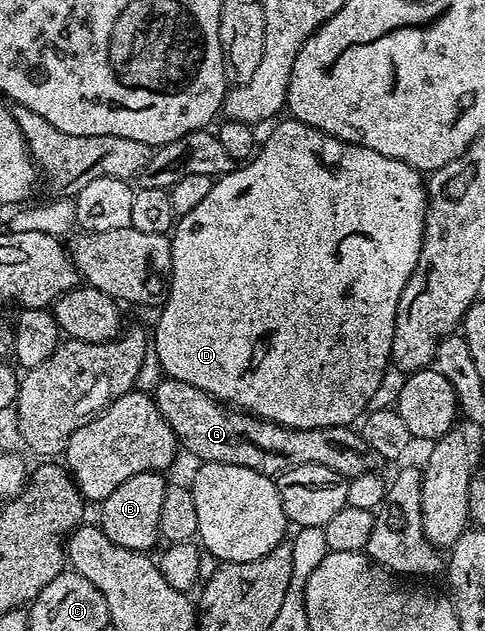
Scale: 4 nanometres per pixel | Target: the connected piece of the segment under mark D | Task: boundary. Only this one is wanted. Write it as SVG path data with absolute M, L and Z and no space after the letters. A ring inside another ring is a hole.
M286 119L278 120L272 126L273 130L269 133L269 138L264 138L263 144L253 154L252 158L240 167L234 167L229 173L214 180L211 191L207 191L203 203L195 207L195 211L184 214L176 222L175 228L171 233L173 243L173 271L171 280L167 285L167 296L164 298L165 310L161 313L161 318L157 321L157 334L151 337L151 345L157 348L157 357L161 360L161 365L166 370L168 376L179 379L183 383L191 383L199 387L205 393L216 397L222 403L228 403L244 412L251 413L255 417L261 417L265 421L274 421L280 425L286 425L292 429L322 429L332 425L352 426L370 408L369 400L377 393L377 388L381 385L381 380L385 377L385 368L390 368L391 354L393 351L393 328L395 327L395 315L397 314L397 304L403 295L403 287L411 279L411 275L417 266L419 251L423 243L423 231L425 230L425 206L427 204L427 185L423 180L422 174L413 169L407 163L399 159L391 159L387 155L379 155L379 151L371 151L362 145L350 145L348 141L327 135L315 127L311 127L302 121Z

